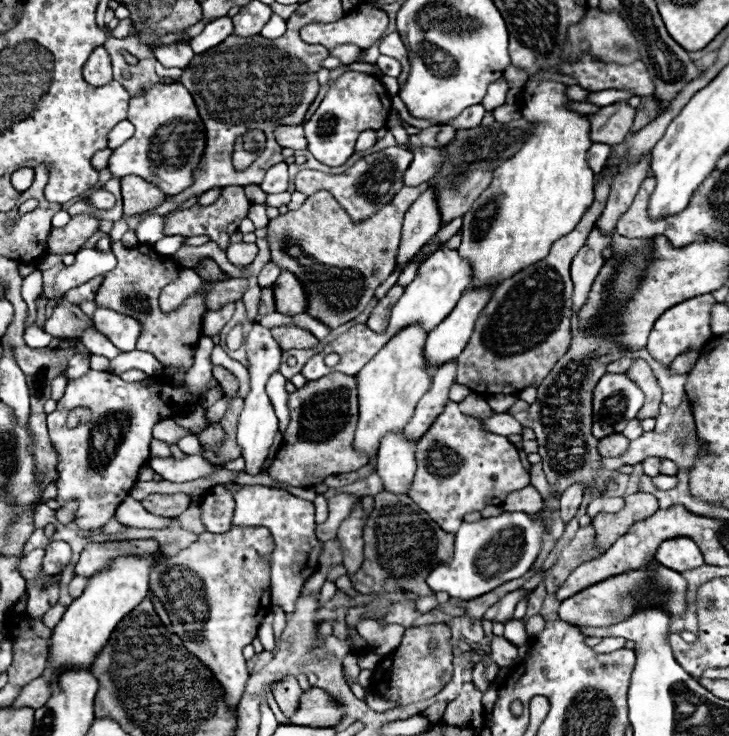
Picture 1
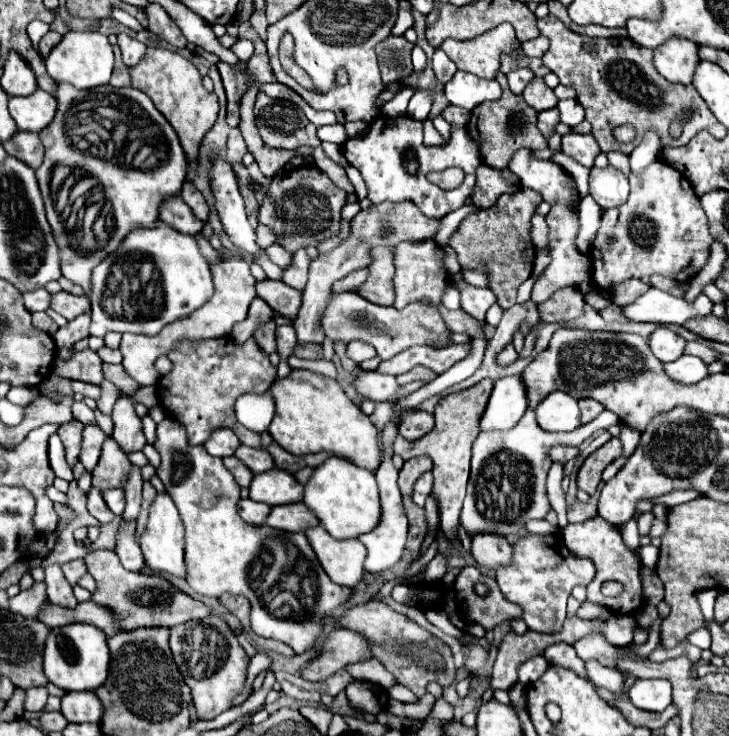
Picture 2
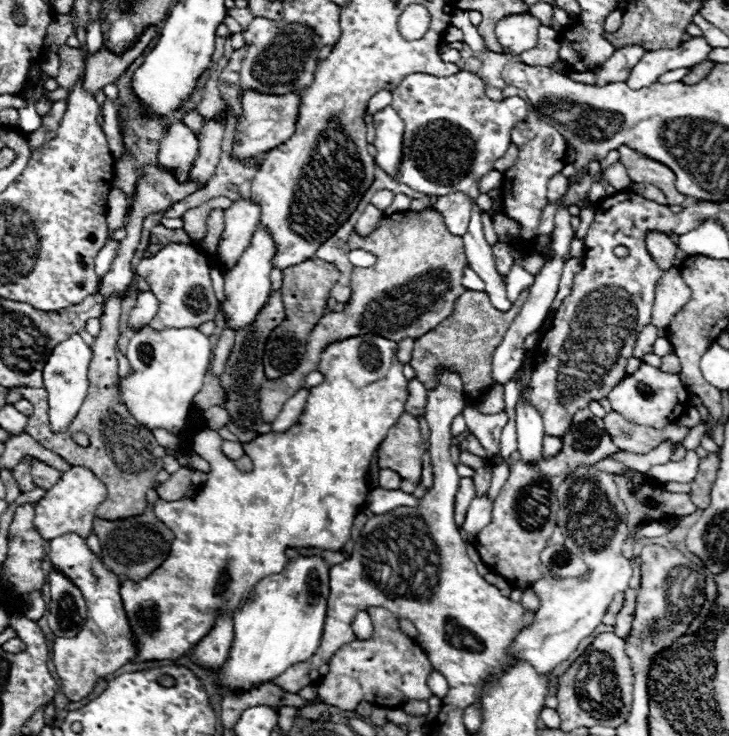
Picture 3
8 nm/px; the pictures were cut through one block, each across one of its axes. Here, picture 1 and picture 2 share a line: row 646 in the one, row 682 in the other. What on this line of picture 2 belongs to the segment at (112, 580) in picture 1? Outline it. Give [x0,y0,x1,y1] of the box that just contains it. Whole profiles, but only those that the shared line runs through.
[44,624,110,690]

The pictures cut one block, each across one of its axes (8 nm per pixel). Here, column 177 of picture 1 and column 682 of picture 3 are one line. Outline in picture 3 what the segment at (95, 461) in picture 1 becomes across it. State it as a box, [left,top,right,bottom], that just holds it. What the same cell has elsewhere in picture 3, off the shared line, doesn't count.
[608,362,688,428]

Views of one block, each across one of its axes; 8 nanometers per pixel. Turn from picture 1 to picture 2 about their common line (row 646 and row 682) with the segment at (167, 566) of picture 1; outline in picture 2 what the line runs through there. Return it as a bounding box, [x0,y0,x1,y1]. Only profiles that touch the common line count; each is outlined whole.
[170,616,248,720]

